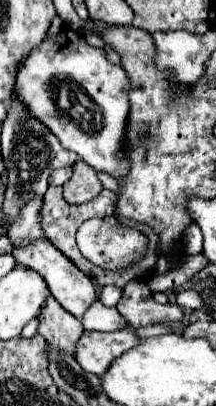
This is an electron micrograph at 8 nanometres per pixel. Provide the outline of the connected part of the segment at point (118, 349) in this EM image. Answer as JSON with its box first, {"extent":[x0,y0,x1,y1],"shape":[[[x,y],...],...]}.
{"extent":[76,329,138,375],"shape":[[[122,329],[112,333],[102,331],[84,331],[82,337],[76,343],[76,361],[94,375],[102,375],[112,359],[116,359],[120,353],[132,349],[136,345],[138,337],[134,335],[134,329]]]}

